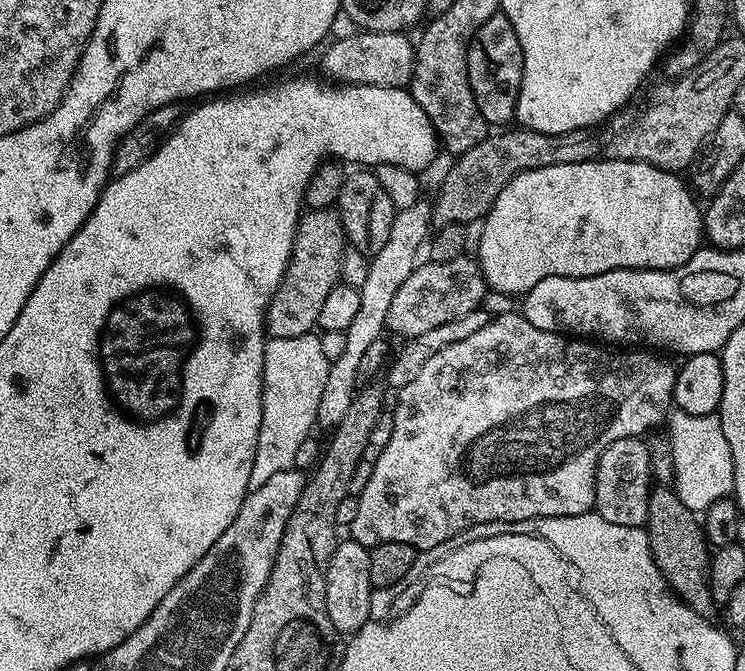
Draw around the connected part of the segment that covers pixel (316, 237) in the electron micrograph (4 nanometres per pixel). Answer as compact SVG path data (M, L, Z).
M316 208L301 215L284 277L268 303L268 313L264 315L264 326L271 338L297 338L311 333L318 325L318 314L330 290L341 283L340 267L346 237L339 211L329 208Z

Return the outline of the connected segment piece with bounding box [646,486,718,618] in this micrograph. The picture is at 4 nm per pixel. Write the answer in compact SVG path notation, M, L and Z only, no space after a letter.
M653 487L648 503L646 531L650 542L650 554L658 570L668 579L669 588L698 615L712 618L718 611L718 605L712 600L709 584L710 544L705 539L694 512L680 501L675 487Z

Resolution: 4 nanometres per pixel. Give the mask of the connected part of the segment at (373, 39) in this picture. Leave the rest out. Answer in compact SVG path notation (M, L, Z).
M356 30L353 33L353 36L344 36L341 40L334 41L325 50L325 77L341 85L369 84L379 88L404 88L411 85L412 72L416 69L416 50L413 41L408 41L404 32Z

